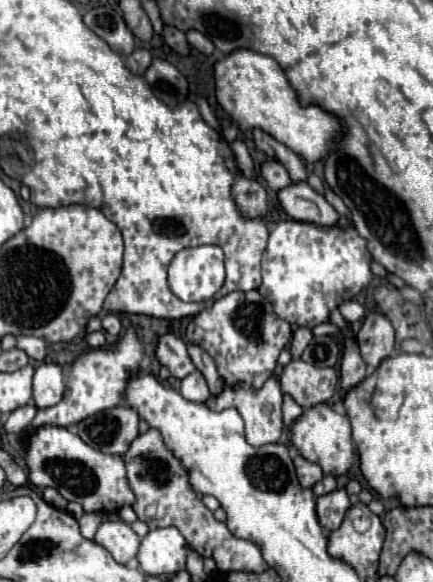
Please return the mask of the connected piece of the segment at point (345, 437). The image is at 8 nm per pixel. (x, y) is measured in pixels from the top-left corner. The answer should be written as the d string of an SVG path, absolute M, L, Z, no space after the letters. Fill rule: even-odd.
M328 404L312 406L302 412L300 418L290 426L290 440L294 448L314 464L320 464L324 474L342 476L348 472L350 464L354 462L354 442L352 442L352 430L350 420L338 412L334 412Z

